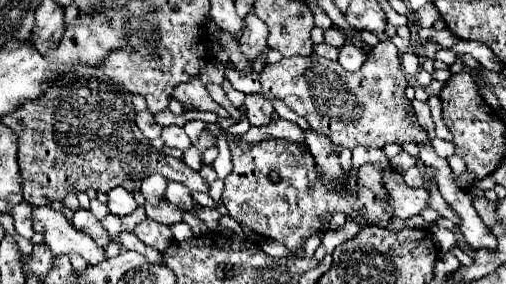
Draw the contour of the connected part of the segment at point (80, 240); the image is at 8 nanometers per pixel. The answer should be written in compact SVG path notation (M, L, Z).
M43 205L43 207L33 207L31 211L33 219L33 231L43 235L43 243L51 249L53 255L63 255L63 253L79 253L89 265L105 261L103 249L97 247L97 243L85 235L83 231L77 231L65 217L63 213Z

